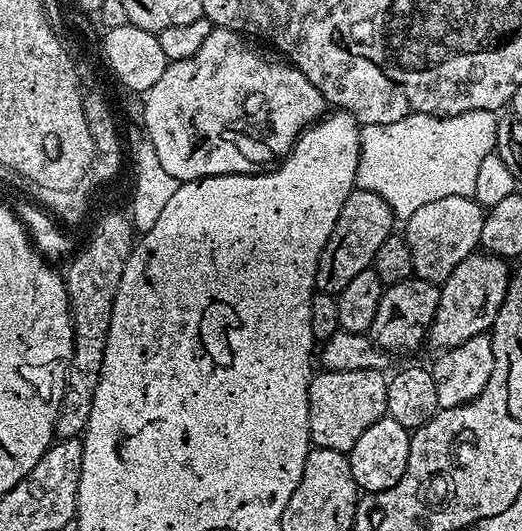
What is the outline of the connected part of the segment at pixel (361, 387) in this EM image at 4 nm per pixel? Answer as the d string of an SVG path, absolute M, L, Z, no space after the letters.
M351 369L350 371L326 371L314 374L309 380L309 441L313 447L335 449L349 452L363 437L364 431L371 429L375 421L386 418L387 389L389 388L386 376L380 371L367 369Z

